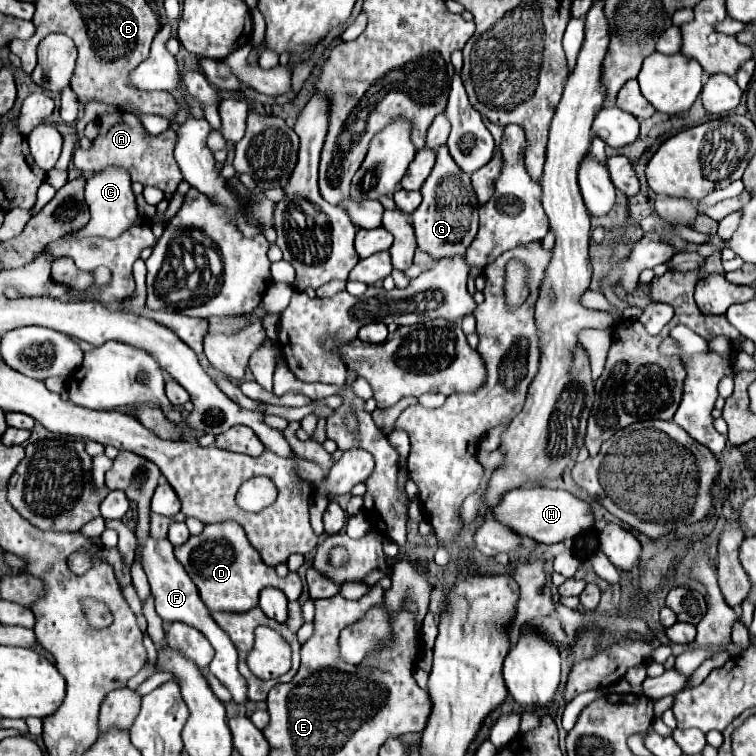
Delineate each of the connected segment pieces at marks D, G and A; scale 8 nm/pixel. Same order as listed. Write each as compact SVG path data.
M233 521L205 525L201 535L189 537L185 545L175 549L175 557L181 561L187 575L197 585L203 603L211 611L233 611L233 613L249 611L257 607L257 595L263 587L281 589L289 601L297 601L303 589L297 573L289 573L285 579L277 577L275 569L267 567L261 555L251 547L243 527Z
M441 145L437 149L435 167L427 177L427 181L423 183L421 195L423 195L423 203L413 213L413 229L415 229L419 249L429 253L433 259L465 255L473 237L477 235L479 203L469 177L461 173L461 169L457 169L457 163L449 157L447 145Z
M117 111L113 115L101 117L101 131L93 139L91 149L77 147L73 151L73 163L85 175L95 173L97 169L105 169L105 165L119 165L129 169L133 181L159 187L163 193L175 193L177 185L183 181L179 165L173 159L176 141L177 135L174 130L168 129L159 135L149 135L143 131L143 125L137 117L133 117L131 113Z

